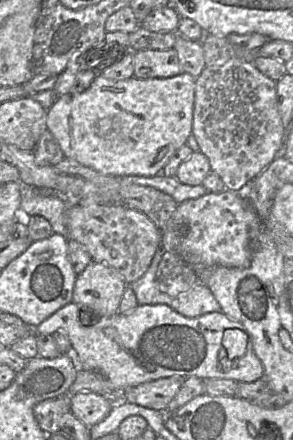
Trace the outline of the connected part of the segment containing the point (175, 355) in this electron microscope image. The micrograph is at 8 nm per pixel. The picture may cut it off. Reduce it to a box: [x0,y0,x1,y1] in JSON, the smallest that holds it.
[34,301,263,394]

